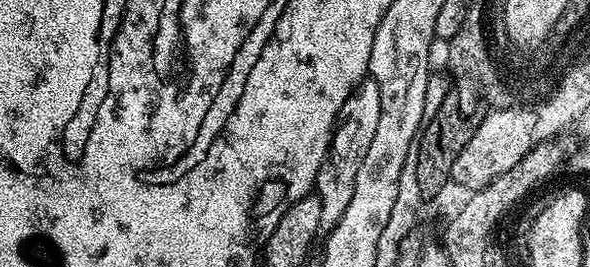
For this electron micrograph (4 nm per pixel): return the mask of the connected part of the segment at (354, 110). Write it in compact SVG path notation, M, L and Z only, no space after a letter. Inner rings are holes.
M365 78L338 114L334 132L330 138L330 148L316 173L313 194L320 197L319 232L328 233L344 217L348 204L352 201L352 193L356 193L356 173L360 173L360 164L372 146L372 137L376 134L376 124L380 122L380 89L372 78Z

